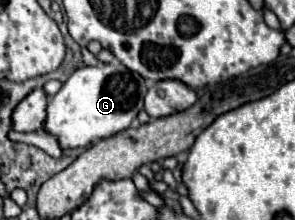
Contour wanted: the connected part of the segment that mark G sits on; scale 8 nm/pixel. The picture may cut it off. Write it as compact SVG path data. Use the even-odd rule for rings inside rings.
M120 62L78 68L48 100L44 132L58 138L62 150L90 146L96 140L104 140L130 126L136 114L142 110L146 96L146 82L140 74L128 70Z

